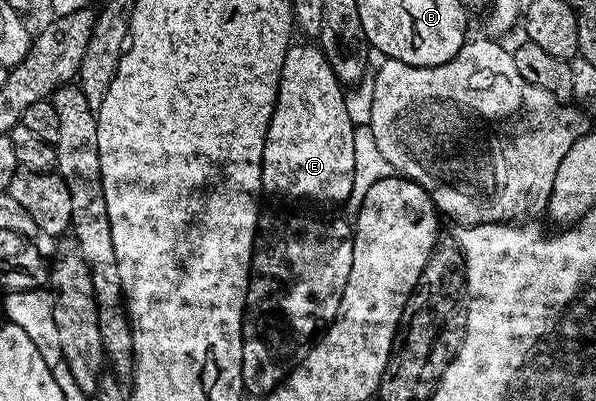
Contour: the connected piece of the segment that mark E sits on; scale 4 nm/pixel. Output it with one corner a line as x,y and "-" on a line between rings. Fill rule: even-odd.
290,46
283,61
281,80
277,90
277,104
267,129
261,186
273,195
290,195
293,199
314,199
317,203
344,204
355,181
355,122
349,116
350,104
345,102
346,92
335,77
327,57
320,46

